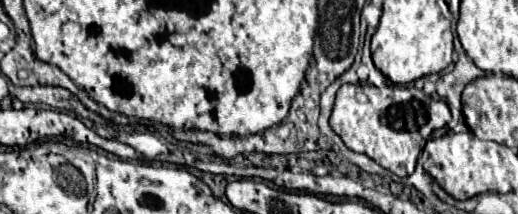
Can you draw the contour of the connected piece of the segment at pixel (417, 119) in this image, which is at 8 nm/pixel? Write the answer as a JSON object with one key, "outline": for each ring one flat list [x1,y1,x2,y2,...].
{"outline":[[344,84,338,94,330,114,330,128,342,138,342,142,352,150,370,156,380,166,396,176,410,176,414,172,422,144,430,138,432,130,442,128,450,122,450,108,440,100,434,102,422,90,408,86,384,86,376,88,370,84]]}

